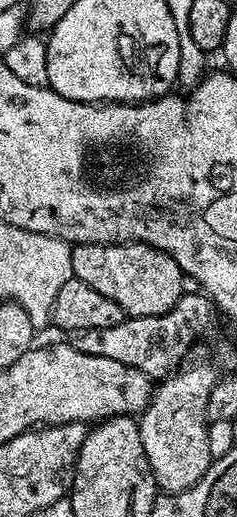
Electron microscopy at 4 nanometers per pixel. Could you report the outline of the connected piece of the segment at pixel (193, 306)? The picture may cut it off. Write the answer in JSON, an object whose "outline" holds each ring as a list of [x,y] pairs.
{"outline":[[[203,293],[181,295],[180,300],[174,305],[174,309],[161,315],[126,317],[118,325],[110,325],[110,329],[81,331],[75,336],[74,346],[90,357],[110,357],[110,361],[122,361],[122,365],[130,365],[130,369],[138,369],[142,373],[146,373],[149,379],[159,381],[168,378],[173,371],[177,370],[185,362],[184,354],[211,329],[212,311],[214,312],[214,307],[207,295]]]}

